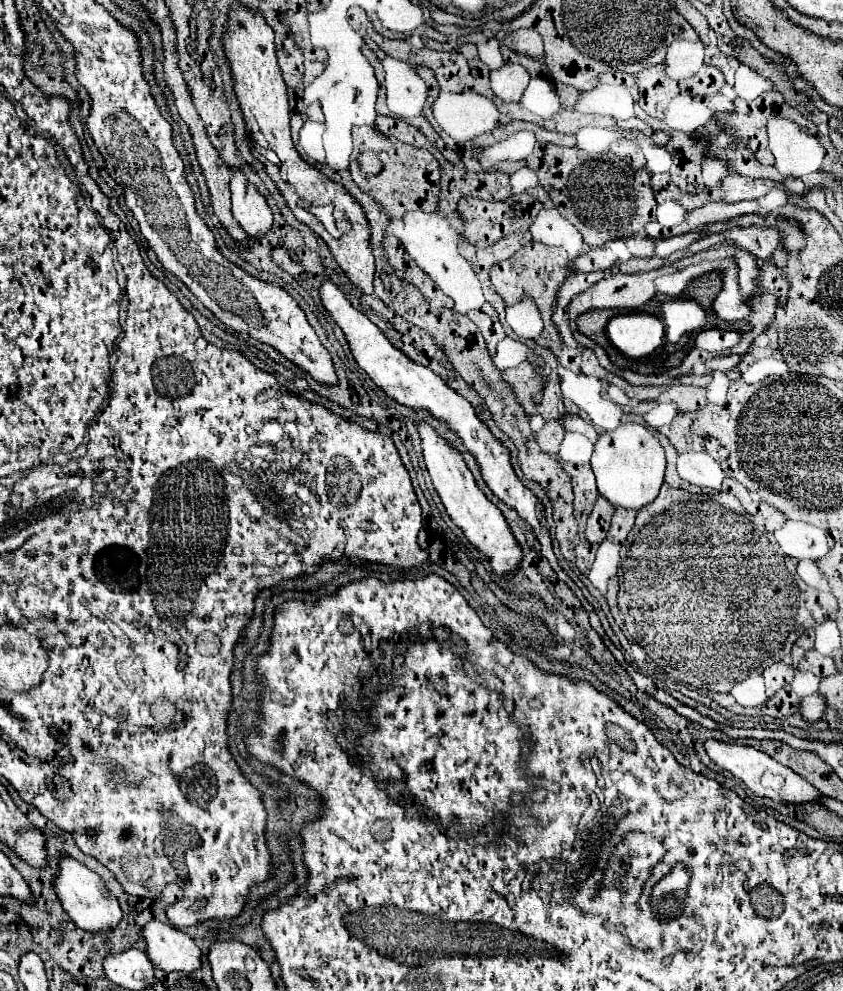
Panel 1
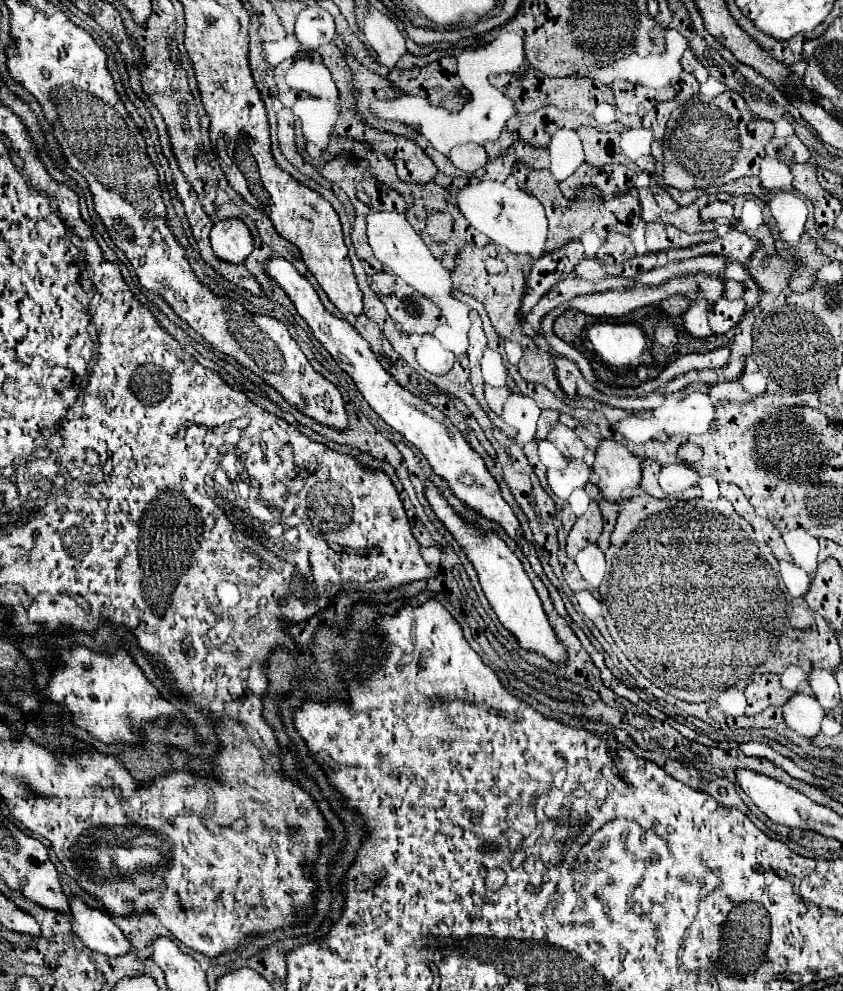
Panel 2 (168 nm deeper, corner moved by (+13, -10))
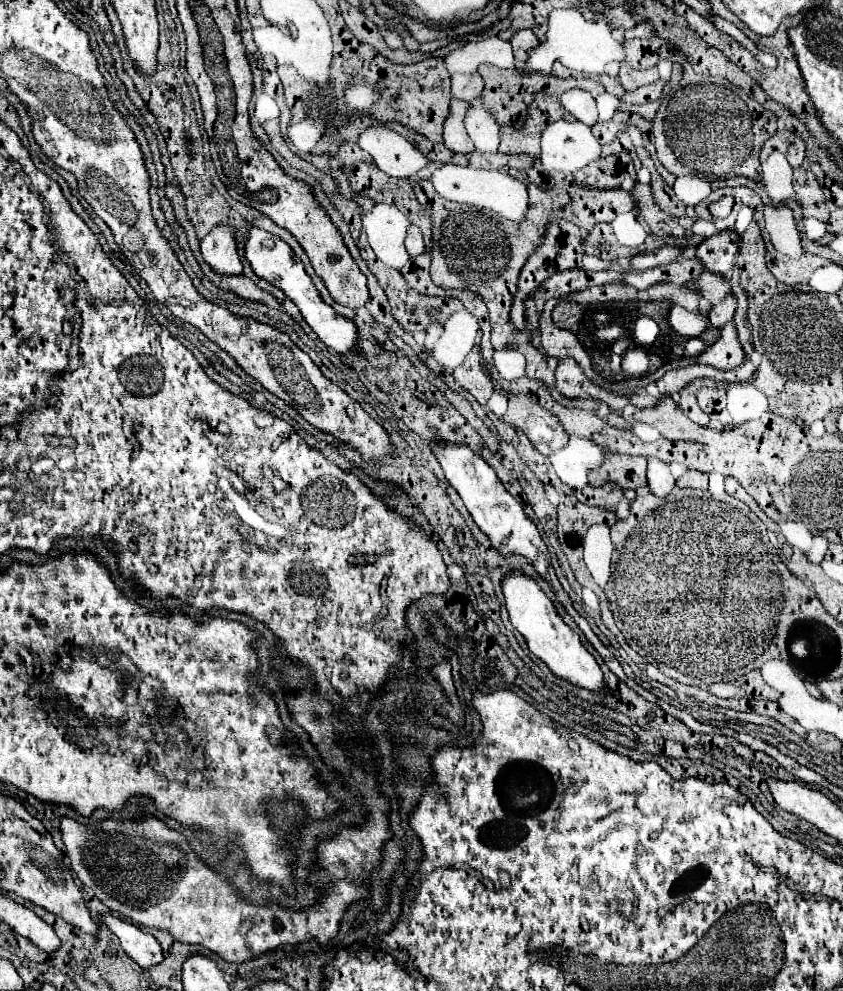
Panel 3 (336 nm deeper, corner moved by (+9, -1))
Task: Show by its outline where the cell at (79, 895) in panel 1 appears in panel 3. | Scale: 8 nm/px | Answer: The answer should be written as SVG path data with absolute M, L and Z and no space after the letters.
M110 914L102 916L100 922L106 924L112 934L118 936L118 940L122 944L122 950L134 962L138 962L138 966L150 968L150 966L156 966L156 964L160 964L164 960L164 952L162 952L160 944L158 944L158 940L152 934L140 930L136 924L124 922L124 920L114 918Z

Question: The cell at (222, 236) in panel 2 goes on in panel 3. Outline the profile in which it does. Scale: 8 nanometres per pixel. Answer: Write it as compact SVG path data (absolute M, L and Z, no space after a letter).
M216 226L212 234L208 234L200 242L200 252L204 262L216 272L216 274L240 274L242 262L236 250L234 230L230 226Z

